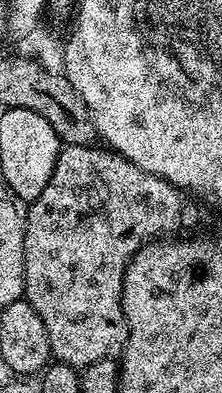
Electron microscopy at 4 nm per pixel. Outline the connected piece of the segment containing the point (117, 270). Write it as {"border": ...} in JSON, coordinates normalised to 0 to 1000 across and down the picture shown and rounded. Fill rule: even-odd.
{"border":[[[428,366],[405,369],[288,369],[243,415],[243,435],[225,461],[189,483],[189,496],[140,511],[122,524],[117,578],[108,580],[108,753],[104,763],[171,791],[171,812],[207,822],[207,852],[225,863],[234,908],[266,926],[320,929],[329,939],[369,944],[405,924],[441,924],[459,913],[523,913],[559,893],[559,875],[577,860],[577,814],[559,809],[559,786],[541,776],[541,743],[559,718],[559,682],[586,669],[599,649],[662,623],[671,613],[734,606],[743,598],[811,598],[824,583],[865,583],[901,562],[901,532],[860,511],[833,483],[793,478],[748,455],[694,445],[676,435],[640,435],[604,415],[572,410],[545,389],[482,374],[432,379]]]}

